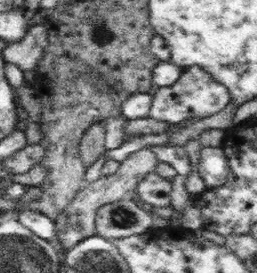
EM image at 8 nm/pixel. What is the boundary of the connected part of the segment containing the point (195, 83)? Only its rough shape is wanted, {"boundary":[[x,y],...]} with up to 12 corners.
{"boundary":[[198,66],[155,88],[149,116],[178,124],[223,110],[229,89]]}

